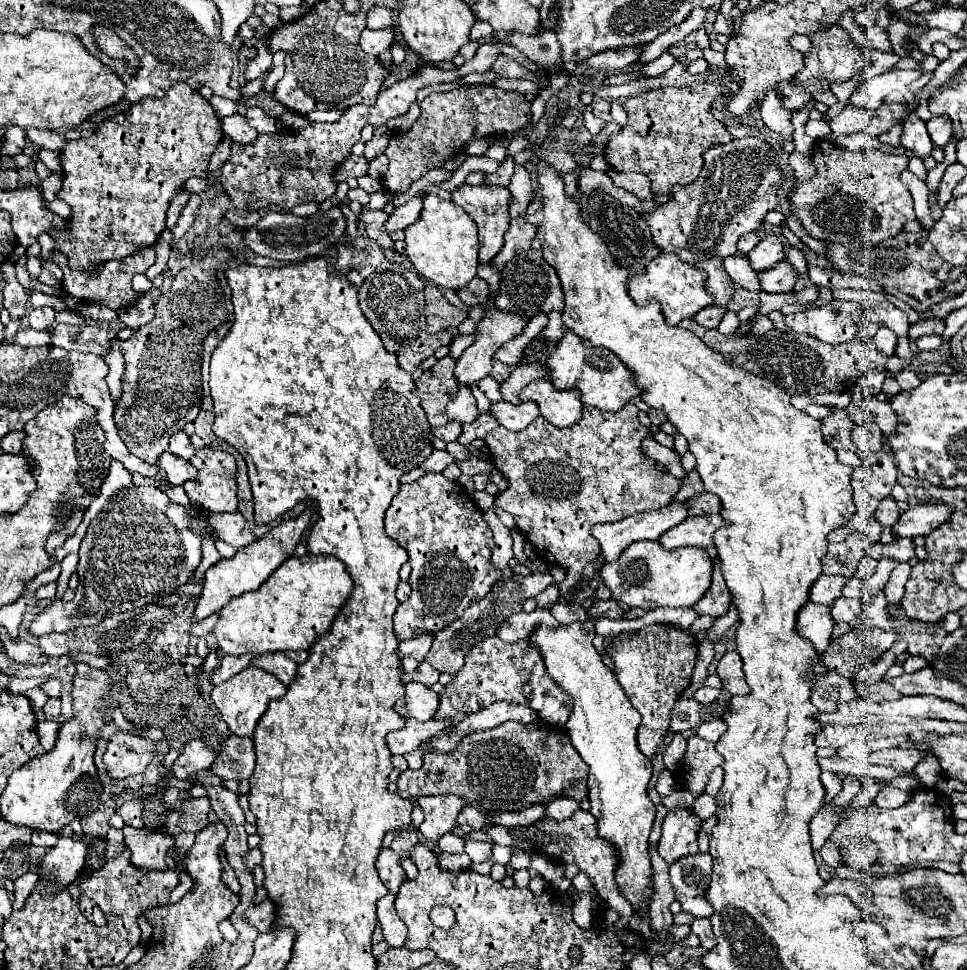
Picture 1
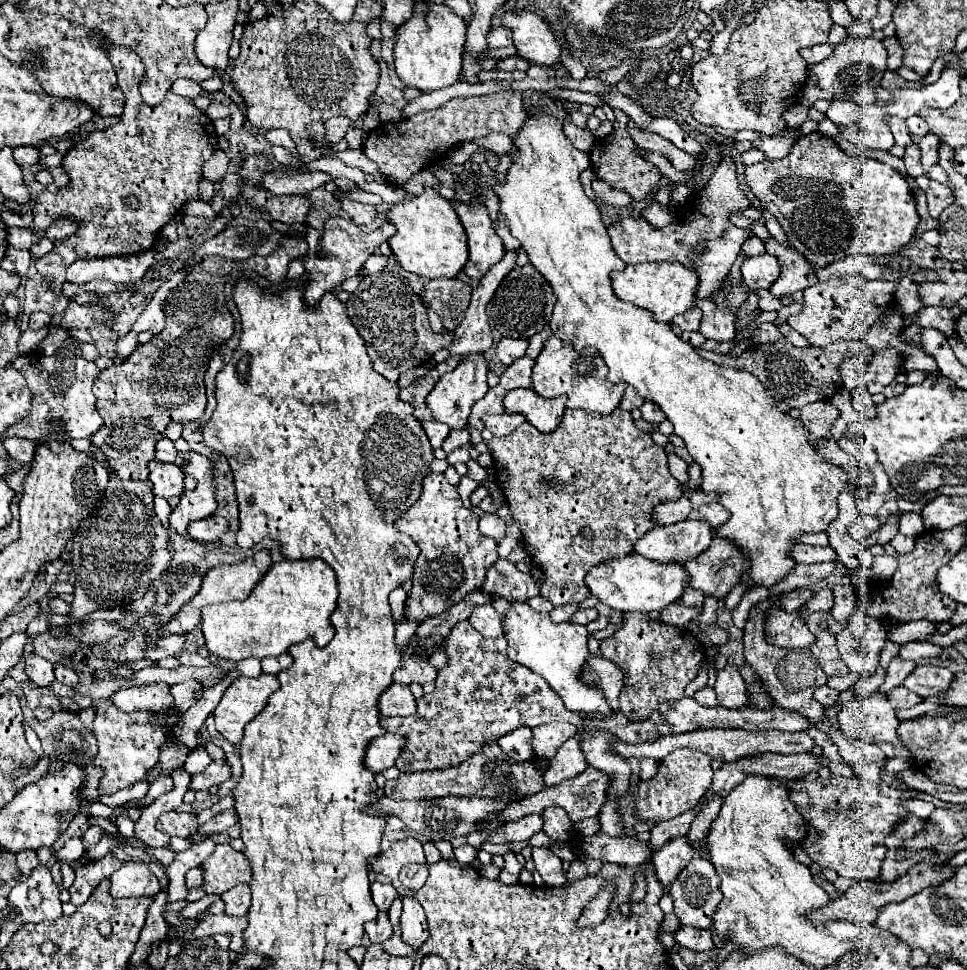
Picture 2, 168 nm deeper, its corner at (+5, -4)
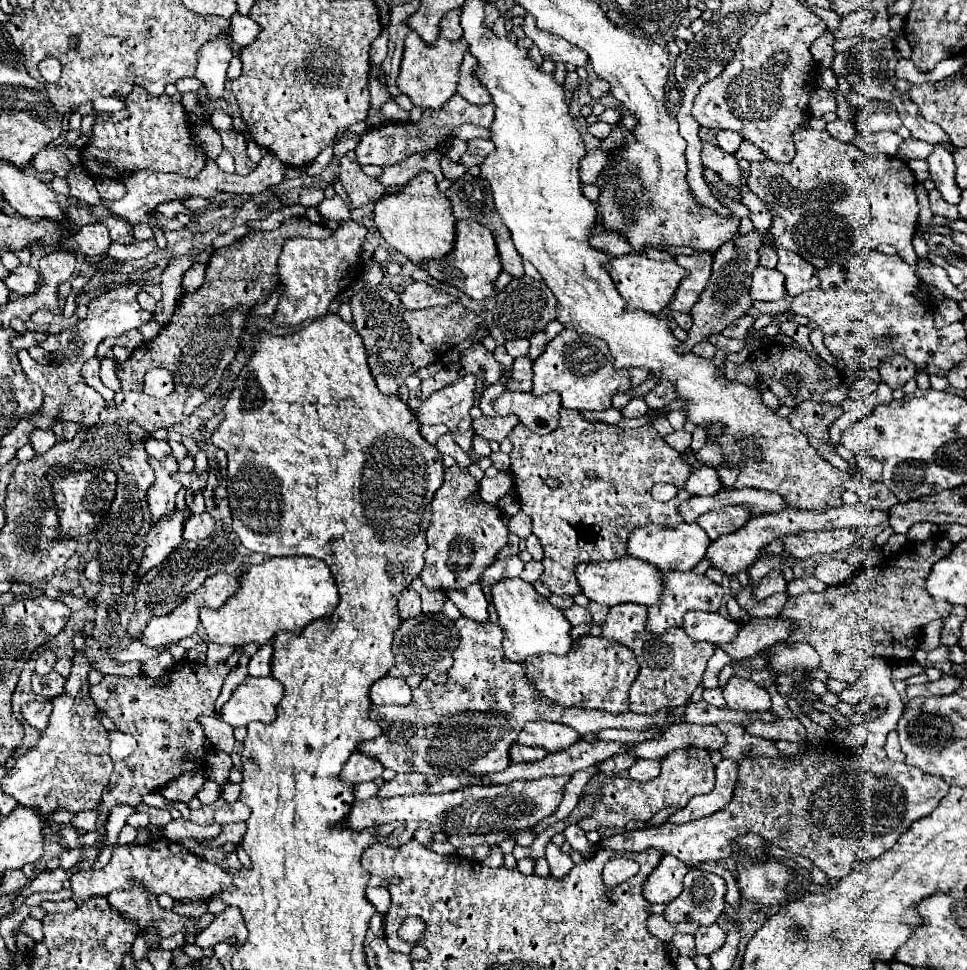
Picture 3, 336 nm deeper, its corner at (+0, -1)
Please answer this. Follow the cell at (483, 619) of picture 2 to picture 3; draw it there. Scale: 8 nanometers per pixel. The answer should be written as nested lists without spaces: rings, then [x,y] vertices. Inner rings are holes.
[[[479,583],[467,587],[467,591],[447,591],[447,597],[457,605],[457,609],[465,617],[469,617],[469,619],[473,619],[477,623],[489,621],[487,599],[485,599]]]

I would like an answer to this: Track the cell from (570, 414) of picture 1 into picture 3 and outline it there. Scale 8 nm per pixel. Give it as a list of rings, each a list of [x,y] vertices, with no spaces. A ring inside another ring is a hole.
[[[507,391],[495,401],[493,407],[497,415],[517,415],[525,427],[539,435],[547,435],[559,425],[561,395],[547,393],[543,397],[535,397],[533,393]]]

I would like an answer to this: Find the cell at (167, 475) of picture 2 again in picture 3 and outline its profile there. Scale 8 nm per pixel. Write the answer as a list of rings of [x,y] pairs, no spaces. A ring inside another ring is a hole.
[[[169,455],[165,459],[149,459],[149,465],[155,471],[155,483],[147,491],[147,505],[151,509],[151,519],[155,523],[157,519],[175,509],[175,495],[183,485],[171,477],[171,471],[177,471],[175,457]]]

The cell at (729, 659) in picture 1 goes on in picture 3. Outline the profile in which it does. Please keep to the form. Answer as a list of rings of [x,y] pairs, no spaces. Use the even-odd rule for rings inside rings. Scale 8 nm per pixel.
[[[733,675],[727,681],[727,685],[723,687],[723,697],[729,709],[737,709],[737,711],[769,711],[771,709],[769,693],[757,683],[753,683],[751,679],[743,679],[739,675]]]

